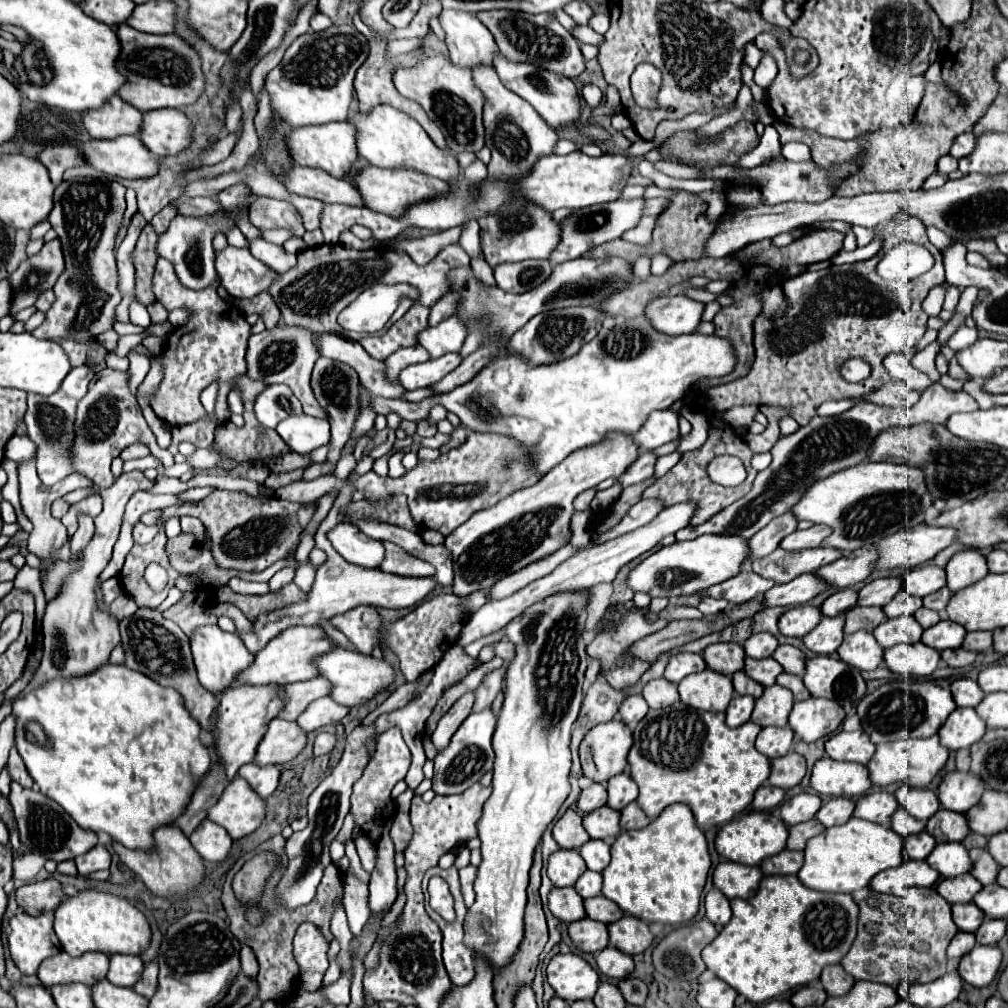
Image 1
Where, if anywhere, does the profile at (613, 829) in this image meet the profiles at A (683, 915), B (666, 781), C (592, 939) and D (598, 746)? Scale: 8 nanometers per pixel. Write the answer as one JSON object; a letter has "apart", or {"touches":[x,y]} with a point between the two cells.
{"A":{"touches":[615,837]},"B":"apart","C":"apart","D":"apart"}

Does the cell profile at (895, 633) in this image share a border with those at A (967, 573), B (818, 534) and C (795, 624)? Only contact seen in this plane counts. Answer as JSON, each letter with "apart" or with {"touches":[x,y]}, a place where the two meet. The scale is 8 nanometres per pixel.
{"A":"apart","B":"apart","C":"apart"}

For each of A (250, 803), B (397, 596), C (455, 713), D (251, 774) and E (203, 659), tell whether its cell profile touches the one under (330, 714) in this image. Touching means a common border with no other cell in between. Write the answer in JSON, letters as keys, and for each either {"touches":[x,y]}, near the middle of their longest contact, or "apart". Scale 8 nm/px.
{"A":"apart","B":"apart","C":"apart","D":"apart","E":"apart"}

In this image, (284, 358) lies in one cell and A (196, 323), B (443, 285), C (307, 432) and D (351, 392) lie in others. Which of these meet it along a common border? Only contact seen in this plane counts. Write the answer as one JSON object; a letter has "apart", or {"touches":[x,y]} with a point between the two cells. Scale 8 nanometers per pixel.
{"A":{"touches":[245,354]},"B":{"touches":[302,326]},"C":{"touches":[315,417]},"D":{"touches":[313,391]}}

